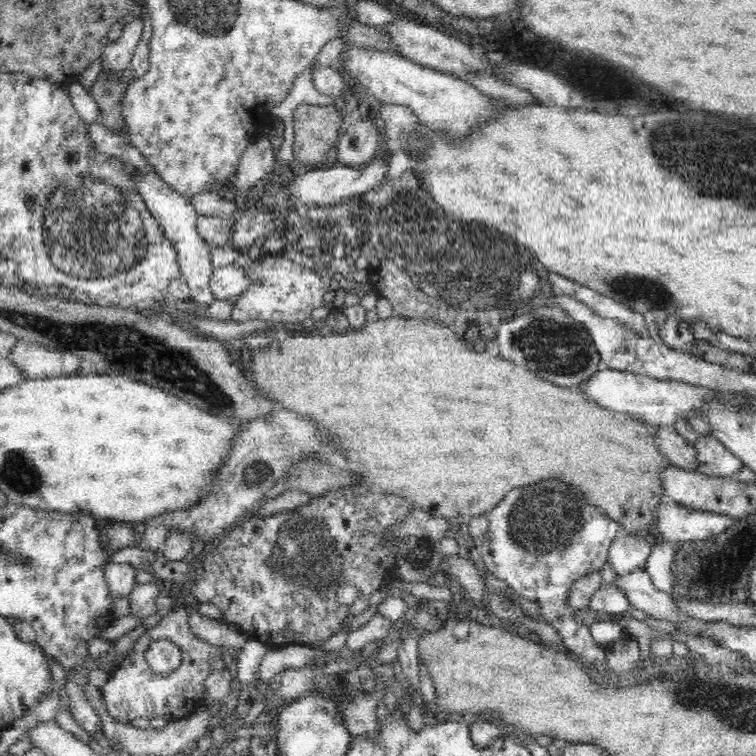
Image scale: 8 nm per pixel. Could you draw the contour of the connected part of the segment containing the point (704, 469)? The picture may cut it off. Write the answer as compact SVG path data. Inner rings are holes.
M700 435L694 442L698 466L694 471L710 477L734 476L744 467L729 449L711 435Z

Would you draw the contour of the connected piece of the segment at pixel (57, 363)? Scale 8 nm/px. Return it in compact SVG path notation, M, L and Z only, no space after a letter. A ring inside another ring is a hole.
M17 339L7 359L26 379L64 377L78 371L78 356L69 352L52 352L33 342Z

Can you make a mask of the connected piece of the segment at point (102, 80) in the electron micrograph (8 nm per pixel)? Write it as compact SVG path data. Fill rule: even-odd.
M133 68L126 71L100 71L98 78L87 88L87 93L100 109L97 124L106 127L112 134L130 141L126 123L123 121L121 101L127 86L134 81Z

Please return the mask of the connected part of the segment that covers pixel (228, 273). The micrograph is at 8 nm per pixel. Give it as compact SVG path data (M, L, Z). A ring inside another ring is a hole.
M238 265L213 267L209 287L218 300L230 299L236 303L241 294L250 286L251 280L245 270Z

